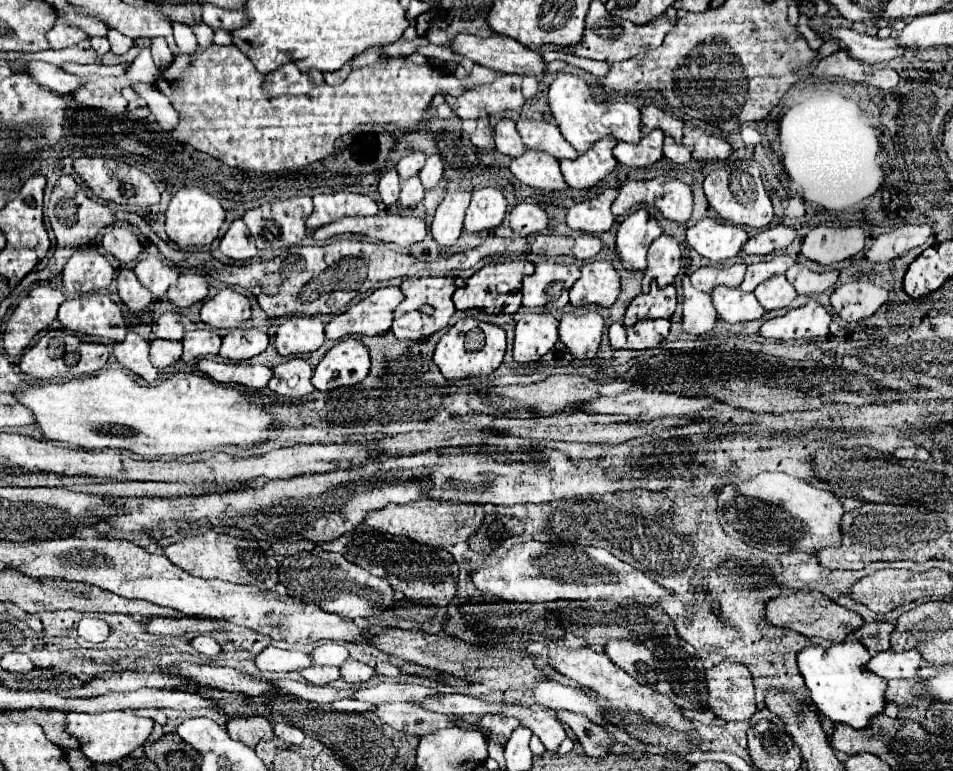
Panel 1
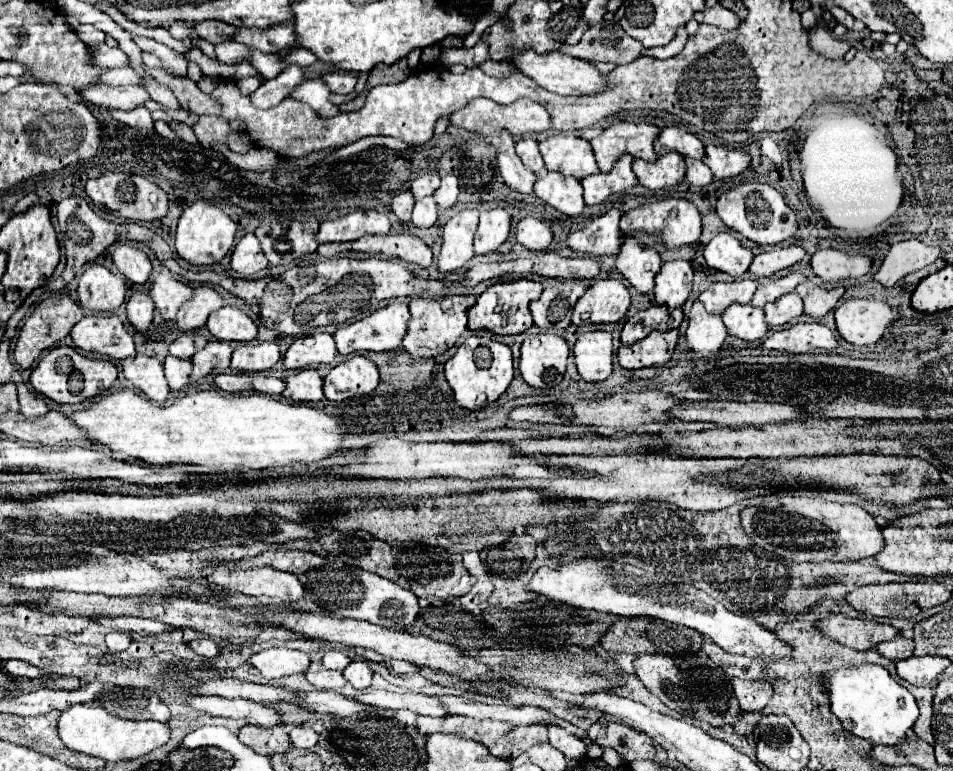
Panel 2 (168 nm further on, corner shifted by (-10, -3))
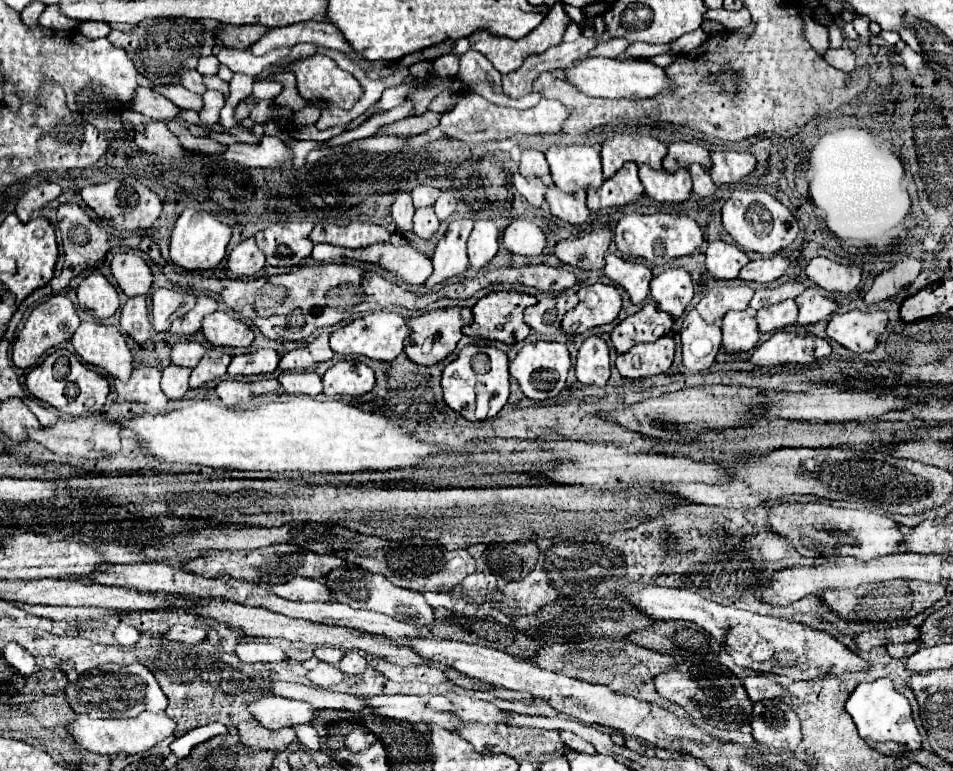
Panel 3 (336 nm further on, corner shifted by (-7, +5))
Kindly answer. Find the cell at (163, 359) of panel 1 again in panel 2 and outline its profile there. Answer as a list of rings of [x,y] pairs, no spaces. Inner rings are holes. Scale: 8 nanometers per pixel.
[[[175,356],[165,358],[165,378],[171,390],[183,390],[189,384],[191,374],[191,360],[181,360]]]

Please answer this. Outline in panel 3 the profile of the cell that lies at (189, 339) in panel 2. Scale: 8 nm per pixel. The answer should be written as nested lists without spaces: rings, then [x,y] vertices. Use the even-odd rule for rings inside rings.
[[[178,342],[172,348],[172,364],[184,366],[184,368],[196,368],[204,354],[206,354],[206,348],[198,342]]]

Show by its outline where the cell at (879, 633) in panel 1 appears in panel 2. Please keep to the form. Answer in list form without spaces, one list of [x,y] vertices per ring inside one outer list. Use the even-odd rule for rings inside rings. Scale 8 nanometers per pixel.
[[[897,634],[893,640],[877,644],[877,652],[881,652],[881,656],[885,656],[889,660],[909,658],[909,656],[913,656],[913,640],[903,638],[901,634]]]

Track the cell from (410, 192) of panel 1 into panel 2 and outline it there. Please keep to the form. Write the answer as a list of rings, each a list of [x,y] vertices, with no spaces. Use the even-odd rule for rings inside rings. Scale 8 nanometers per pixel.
[[[425,196],[415,202],[411,222],[419,228],[429,228],[437,222],[437,204],[435,204],[433,196]]]

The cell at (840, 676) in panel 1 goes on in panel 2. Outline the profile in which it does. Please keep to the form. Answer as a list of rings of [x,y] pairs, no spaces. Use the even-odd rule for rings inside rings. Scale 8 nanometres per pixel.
[[[857,664],[827,670],[821,676],[821,684],[827,688],[829,708],[839,718],[843,728],[873,744],[897,744],[913,728],[919,708],[907,688],[897,684],[887,668],[879,664]]]

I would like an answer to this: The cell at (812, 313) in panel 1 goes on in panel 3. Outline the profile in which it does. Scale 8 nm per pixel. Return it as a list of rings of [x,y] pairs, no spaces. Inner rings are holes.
[[[776,332],[754,350],[750,362],[756,368],[774,368],[782,364],[808,366],[826,356],[830,356],[830,344],[818,336]]]

